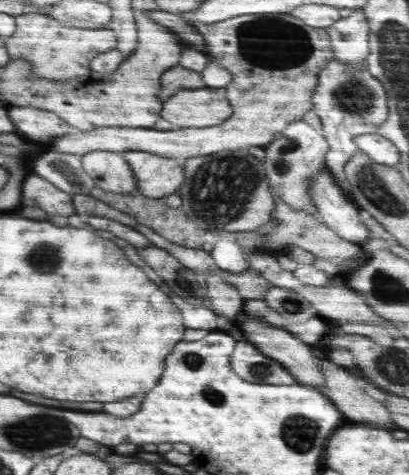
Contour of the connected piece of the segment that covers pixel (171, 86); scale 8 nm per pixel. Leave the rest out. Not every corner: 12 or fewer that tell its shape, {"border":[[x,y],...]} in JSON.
{"border":[[180,64],[161,75],[158,99],[205,88],[200,72]]}

